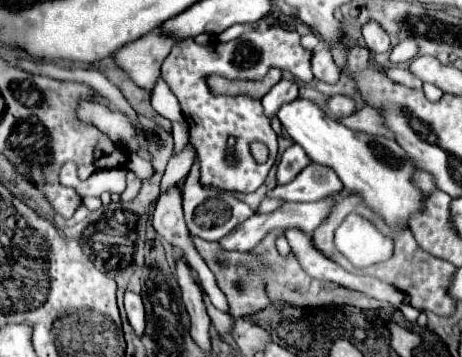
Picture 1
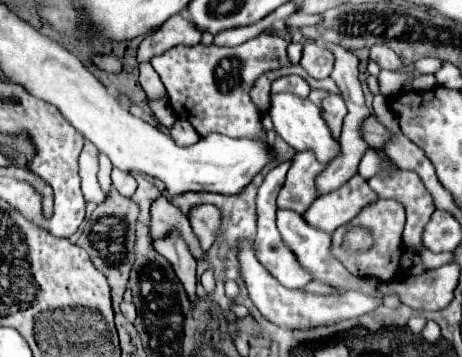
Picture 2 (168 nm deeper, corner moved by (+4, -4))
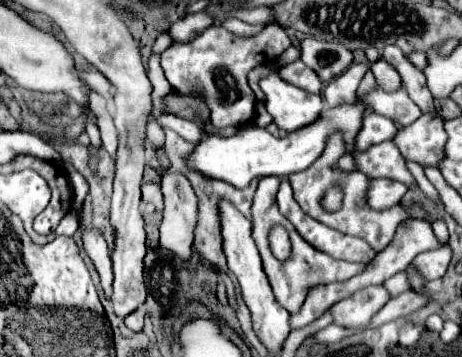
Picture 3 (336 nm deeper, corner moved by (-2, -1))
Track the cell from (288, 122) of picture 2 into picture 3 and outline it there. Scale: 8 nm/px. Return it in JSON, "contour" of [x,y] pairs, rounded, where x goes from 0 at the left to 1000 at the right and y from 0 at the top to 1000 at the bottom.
{"contour":[[[600,202],[582,207],[561,230],[574,258],[574,303],[591,325],[591,342],[617,364],[639,370],[677,347],[699,308],[695,269],[669,263],[652,246],[639,246],[604,218]]]}

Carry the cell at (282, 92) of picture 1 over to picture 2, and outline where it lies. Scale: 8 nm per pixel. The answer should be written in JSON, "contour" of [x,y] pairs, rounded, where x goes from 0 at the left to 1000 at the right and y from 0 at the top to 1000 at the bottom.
{"contour":[[[617,210],[617,216],[604,216],[591,227],[591,244],[587,244],[591,261],[613,261],[613,255],[630,255],[639,261],[643,272],[665,272],[673,244],[665,238],[665,227],[647,210]]]}

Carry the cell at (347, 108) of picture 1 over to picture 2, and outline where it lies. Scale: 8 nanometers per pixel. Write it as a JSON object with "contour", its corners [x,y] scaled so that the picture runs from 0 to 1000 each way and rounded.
{"contour":[[[807,322],[790,333],[786,367],[790,367],[790,395],[799,401],[799,412],[829,412],[846,389],[846,373]]]}

